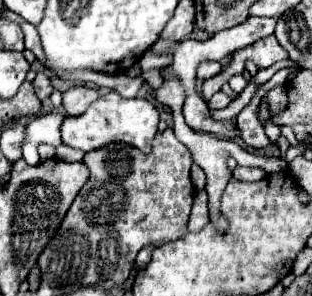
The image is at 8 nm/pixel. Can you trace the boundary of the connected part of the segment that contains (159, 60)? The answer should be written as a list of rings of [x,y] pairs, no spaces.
[[[147,50],[139,58],[138,63],[142,71],[147,72],[151,69],[161,69],[168,66],[173,61],[173,56],[171,54],[153,54]]]

